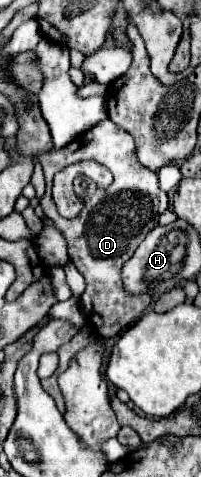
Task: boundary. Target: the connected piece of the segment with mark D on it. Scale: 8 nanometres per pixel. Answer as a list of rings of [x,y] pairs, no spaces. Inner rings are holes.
[[[110,119],[100,121],[94,129],[86,131],[82,139],[74,139],[70,145],[62,149],[42,153],[38,159],[46,175],[46,193],[40,199],[40,205],[44,209],[44,215],[54,221],[54,225],[68,241],[68,253],[72,255],[76,269],[86,279],[86,289],[80,297],[86,325],[92,327],[102,337],[116,337],[122,329],[140,319],[144,309],[152,303],[150,293],[146,295],[126,293],[120,271],[124,261],[132,257],[134,249],[140,245],[146,233],[158,225],[158,217],[168,209],[168,195],[158,187],[158,173],[138,163],[134,139],[124,129],[114,125]],[[84,159],[102,163],[106,169],[110,169],[110,173],[114,175],[114,183],[110,185],[110,189],[106,189],[106,201],[88,203],[88,209],[84,209],[86,217],[64,219],[58,215],[54,201],[50,197],[52,177],[66,165]]]

